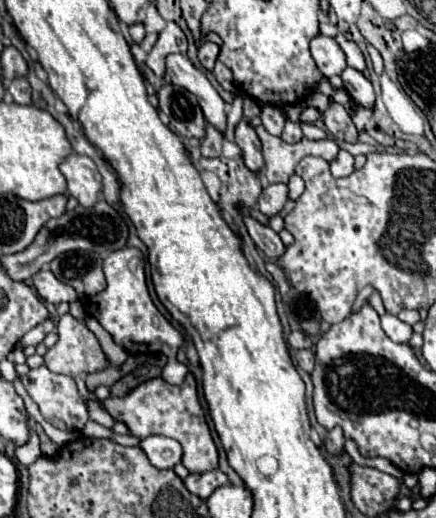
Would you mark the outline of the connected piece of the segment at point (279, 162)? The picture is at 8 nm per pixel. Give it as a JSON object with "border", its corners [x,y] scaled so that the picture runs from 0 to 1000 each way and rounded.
{"border":[[[592,243],[587,255],[596,263],[601,293],[606,293],[601,336],[619,355],[661,351],[661,344],[670,340],[670,320],[679,320],[697,301],[734,297],[734,305],[761,313],[775,297],[775,278],[761,266],[743,266],[743,270],[693,266],[688,274],[661,278],[642,263],[624,263],[606,243]]]}

